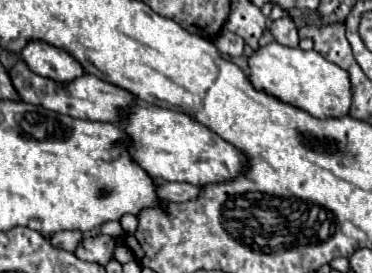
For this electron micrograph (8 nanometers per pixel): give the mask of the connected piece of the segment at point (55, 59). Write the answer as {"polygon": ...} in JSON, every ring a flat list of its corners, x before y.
{"polygon":[[28,42,22,50,22,60,26,60,26,66,38,76,62,84,68,84,84,74,80,62,72,54,44,42]]}

